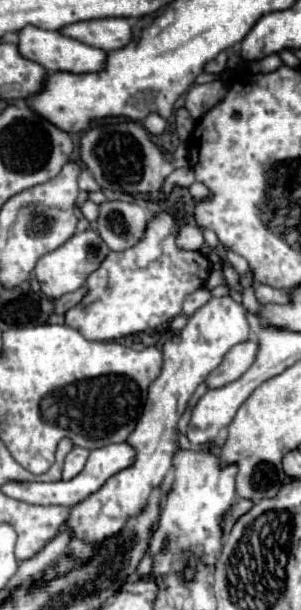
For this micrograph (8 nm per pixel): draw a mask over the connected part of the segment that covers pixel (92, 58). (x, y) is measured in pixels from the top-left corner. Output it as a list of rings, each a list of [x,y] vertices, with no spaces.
[[[33,25],[23,27],[17,39],[17,51],[21,57],[39,63],[41,67],[45,67],[47,71],[67,71],[67,73],[95,73],[101,71],[105,67],[105,51],[89,47],[85,43],[79,43],[75,39],[63,37],[61,33],[53,33],[53,31],[45,31],[45,29],[37,29]]]

